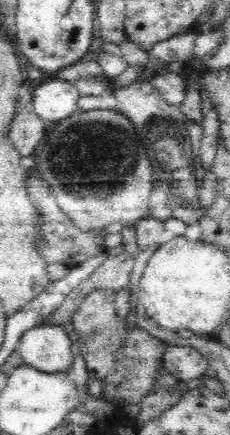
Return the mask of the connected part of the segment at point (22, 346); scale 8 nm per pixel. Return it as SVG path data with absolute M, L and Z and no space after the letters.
M38 324L26 330L17 345L23 363L42 372L66 372L72 367L72 341L62 326Z

